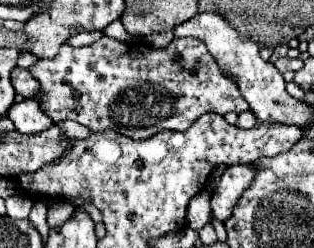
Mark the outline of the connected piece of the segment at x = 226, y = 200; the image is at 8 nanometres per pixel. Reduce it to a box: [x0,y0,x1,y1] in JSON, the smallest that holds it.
[211,166,257,220]

